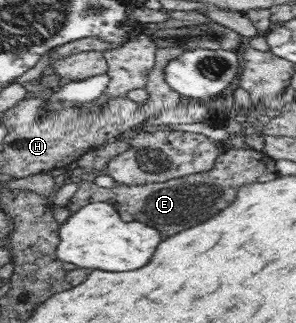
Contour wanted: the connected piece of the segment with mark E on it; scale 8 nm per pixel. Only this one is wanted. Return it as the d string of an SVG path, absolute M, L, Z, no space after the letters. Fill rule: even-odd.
M252 148L239 150L227 149L216 160L214 168L206 172L181 176L178 180L167 180L163 183L143 185L116 185L114 188L102 188L94 181L79 180L78 189L66 204L70 214L80 210L88 203L108 202L114 205L122 220L138 220L142 224L151 225L164 236L172 236L180 230L192 228L200 221L208 220L220 210L224 210L232 200L236 191L247 184L265 183L280 176L276 162L264 152Z

